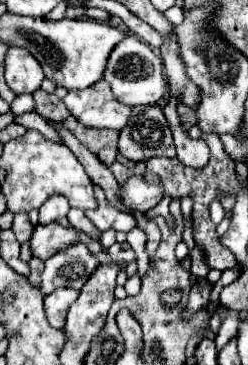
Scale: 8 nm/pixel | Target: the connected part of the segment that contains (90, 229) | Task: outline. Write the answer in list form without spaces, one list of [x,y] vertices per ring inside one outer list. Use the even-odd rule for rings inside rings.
[[[71,209],[71,211],[67,213],[67,219],[69,219],[69,223],[71,223],[75,229],[87,231],[87,235],[89,235],[91,239],[95,239],[97,233],[101,233],[101,231],[97,231],[97,229],[93,227],[93,223],[85,217],[85,213],[83,213],[81,209]]]

